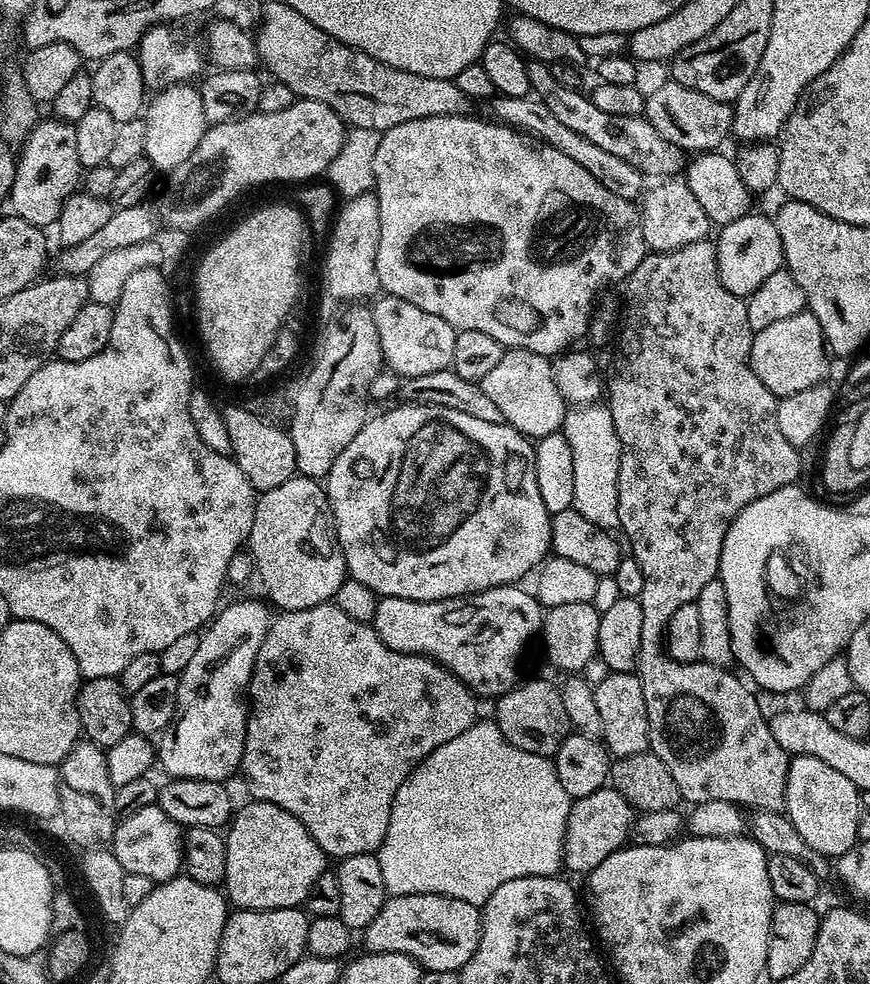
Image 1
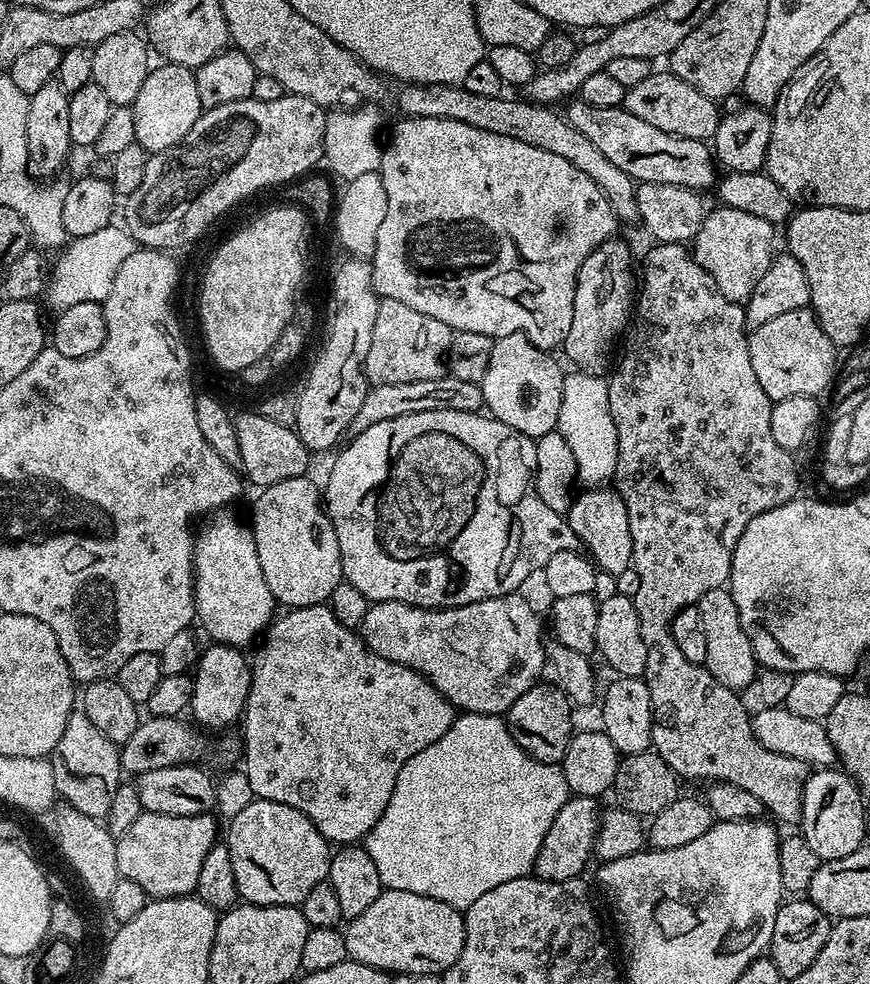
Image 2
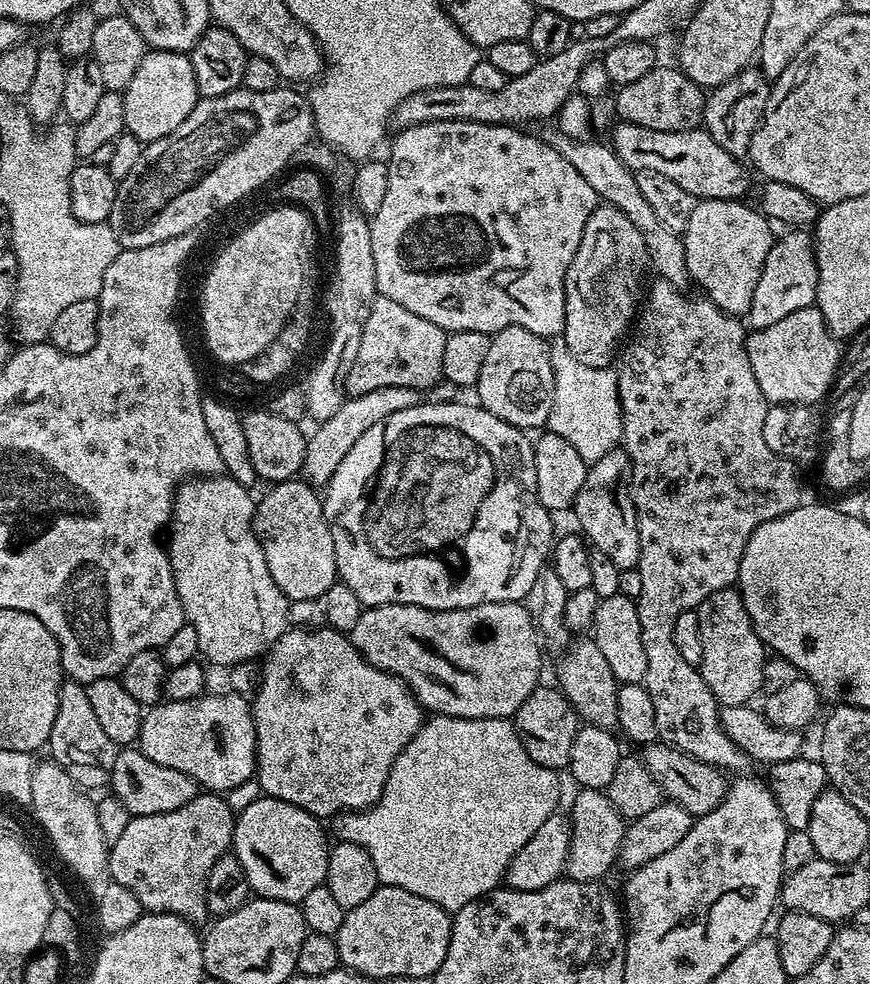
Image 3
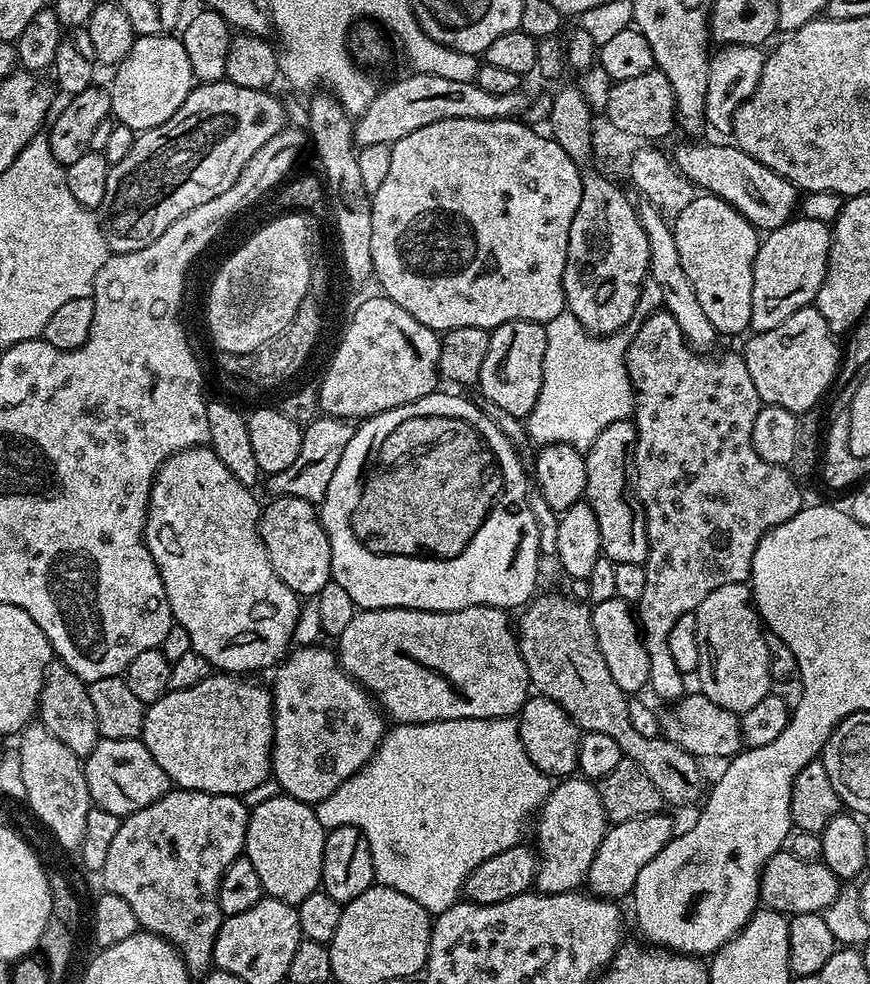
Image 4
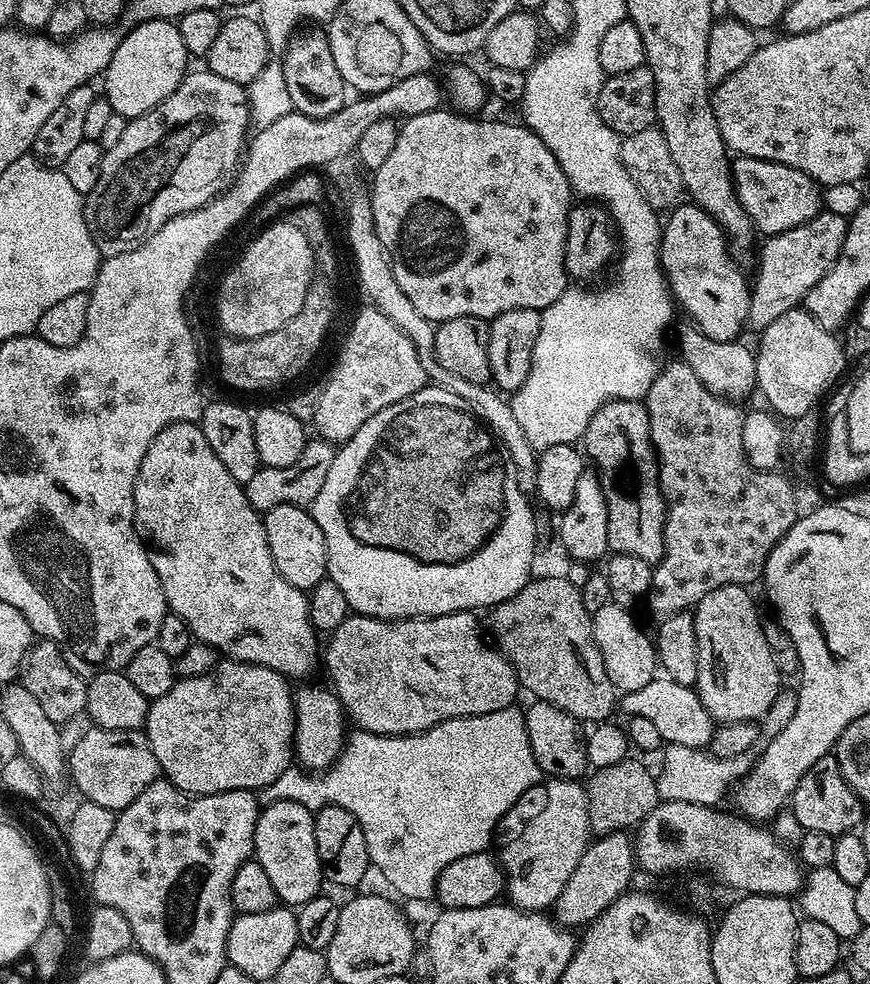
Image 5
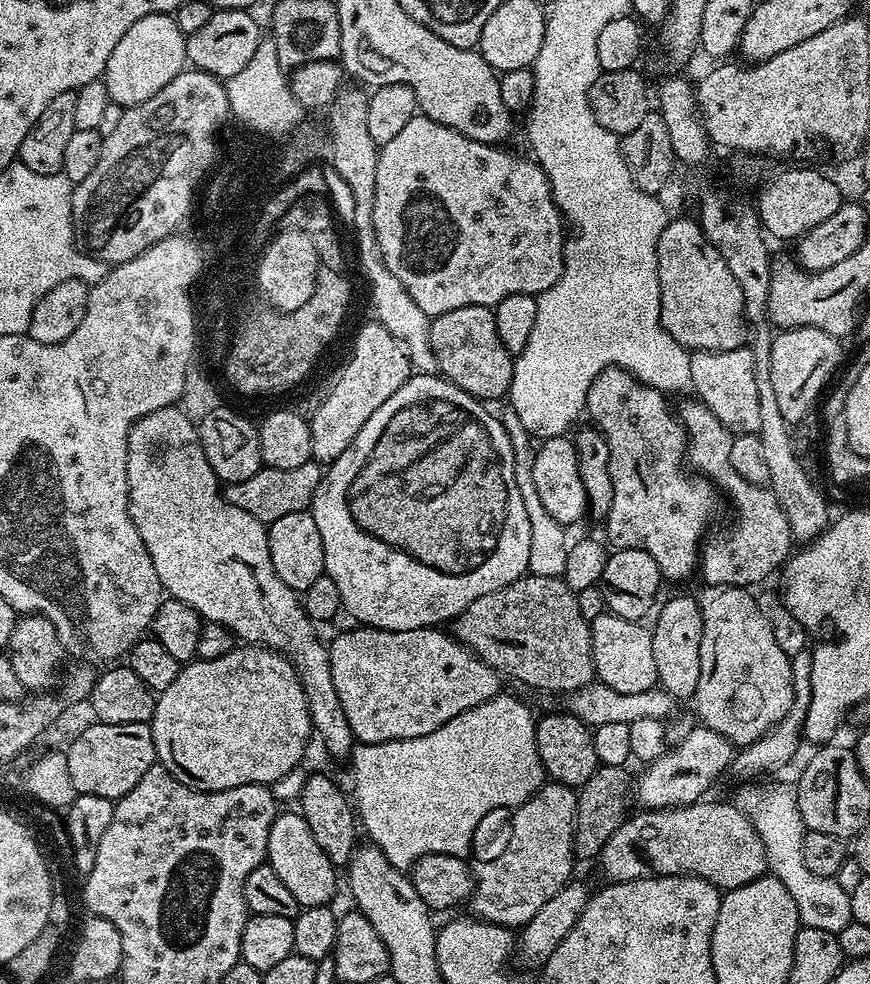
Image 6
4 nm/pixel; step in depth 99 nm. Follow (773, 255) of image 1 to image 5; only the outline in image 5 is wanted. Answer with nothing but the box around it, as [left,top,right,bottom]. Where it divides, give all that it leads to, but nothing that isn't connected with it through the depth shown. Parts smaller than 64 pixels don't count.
[660,202,750,342]

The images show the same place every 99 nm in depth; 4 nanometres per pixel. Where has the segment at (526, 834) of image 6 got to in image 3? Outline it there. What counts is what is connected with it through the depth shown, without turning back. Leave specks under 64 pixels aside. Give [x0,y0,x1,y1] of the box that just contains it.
[564,788,626,882]

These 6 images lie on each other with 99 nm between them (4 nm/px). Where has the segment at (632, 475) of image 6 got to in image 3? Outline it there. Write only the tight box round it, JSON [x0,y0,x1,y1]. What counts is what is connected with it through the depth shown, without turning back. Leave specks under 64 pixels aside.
[574,446,640,570]

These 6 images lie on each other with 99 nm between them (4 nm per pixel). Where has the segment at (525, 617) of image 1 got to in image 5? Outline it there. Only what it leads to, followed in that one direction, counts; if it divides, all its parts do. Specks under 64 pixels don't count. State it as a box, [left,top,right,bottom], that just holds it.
[322,612,521,736]

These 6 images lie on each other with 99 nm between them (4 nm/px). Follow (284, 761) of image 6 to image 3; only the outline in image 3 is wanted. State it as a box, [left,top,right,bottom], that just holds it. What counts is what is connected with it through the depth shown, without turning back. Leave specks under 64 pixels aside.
[138,692,256,794]

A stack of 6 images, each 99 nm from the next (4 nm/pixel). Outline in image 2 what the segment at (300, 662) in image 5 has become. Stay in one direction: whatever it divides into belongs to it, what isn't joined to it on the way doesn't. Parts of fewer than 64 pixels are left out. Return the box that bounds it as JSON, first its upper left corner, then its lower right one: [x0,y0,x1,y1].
[194,510,274,649]

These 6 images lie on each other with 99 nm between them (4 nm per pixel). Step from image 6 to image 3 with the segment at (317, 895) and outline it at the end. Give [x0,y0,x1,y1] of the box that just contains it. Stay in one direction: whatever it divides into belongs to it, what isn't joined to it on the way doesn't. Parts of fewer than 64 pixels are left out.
[231,795,330,905]

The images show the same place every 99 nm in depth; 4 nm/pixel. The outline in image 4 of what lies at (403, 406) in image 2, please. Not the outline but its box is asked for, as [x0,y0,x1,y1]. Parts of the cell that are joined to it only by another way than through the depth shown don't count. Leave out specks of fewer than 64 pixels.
[267,414,353,505]

